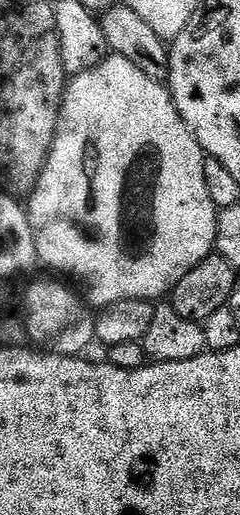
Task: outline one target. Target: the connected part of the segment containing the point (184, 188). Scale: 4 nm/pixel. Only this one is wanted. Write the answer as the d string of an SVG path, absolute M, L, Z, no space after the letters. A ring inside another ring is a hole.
M109 54L101 63L93 66L93 70L85 70L70 77L67 89L63 92L59 121L51 149L47 152L43 168L35 180L35 187L31 189L25 200L29 226L33 230L33 242L37 246L38 263L52 268L55 271L52 273L76 285L83 284L85 299L95 310L102 310L108 308L110 304L126 300L162 301L174 290L177 282L181 282L181 278L185 278L185 274L193 270L193 266L197 266L206 256L215 252L217 209L213 198L209 198L209 190L205 187L204 159L204 150L181 118L170 91L160 81L149 78L139 67L133 66L133 62Z

